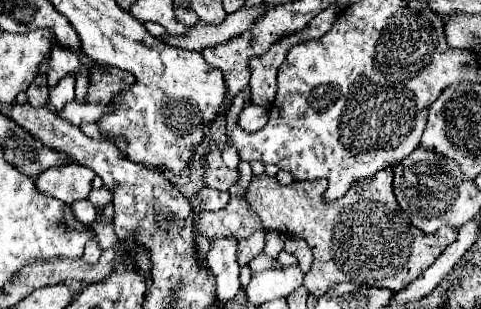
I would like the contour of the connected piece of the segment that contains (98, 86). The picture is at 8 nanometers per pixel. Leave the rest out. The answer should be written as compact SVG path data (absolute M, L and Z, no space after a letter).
M116 67L106 69L90 69L90 87L84 97L86 103L102 103L106 105L110 97L134 85L134 75Z

